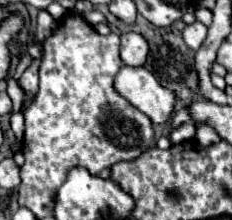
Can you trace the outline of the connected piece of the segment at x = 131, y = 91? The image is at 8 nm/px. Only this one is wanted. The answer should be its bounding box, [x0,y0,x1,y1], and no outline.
[114,65,174,123]

